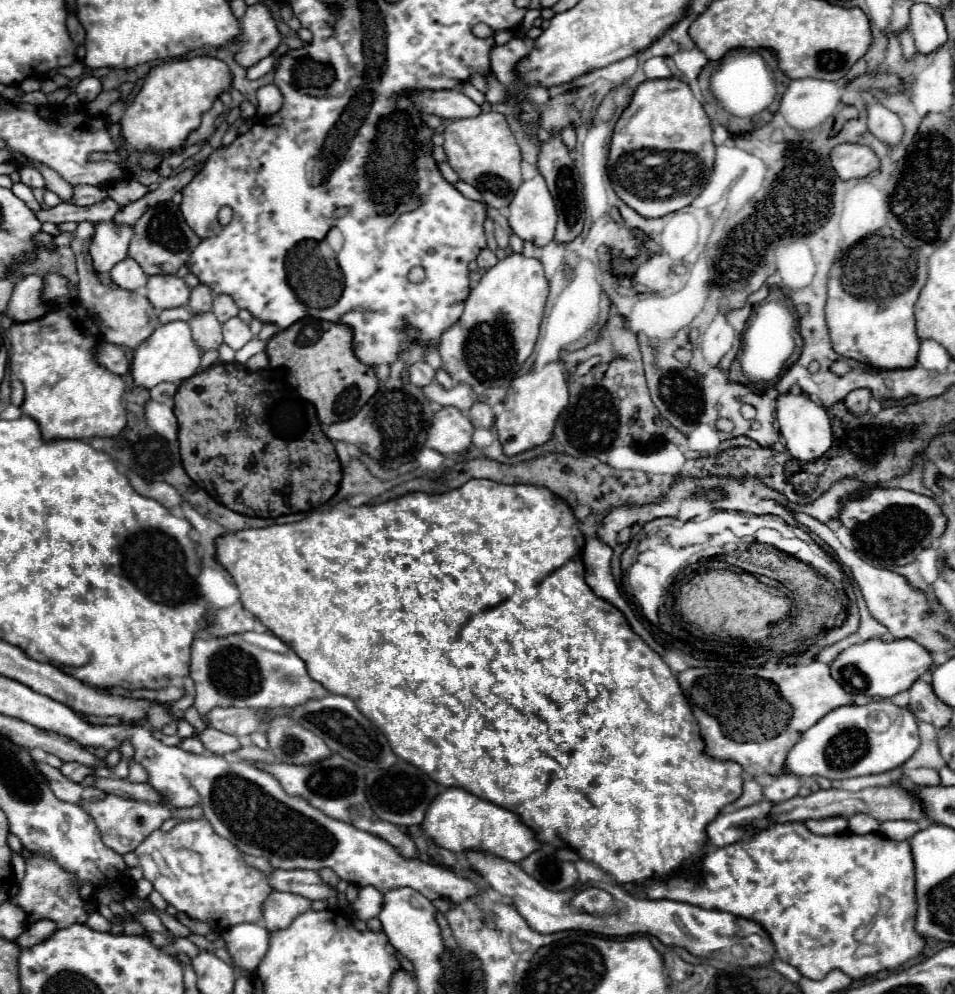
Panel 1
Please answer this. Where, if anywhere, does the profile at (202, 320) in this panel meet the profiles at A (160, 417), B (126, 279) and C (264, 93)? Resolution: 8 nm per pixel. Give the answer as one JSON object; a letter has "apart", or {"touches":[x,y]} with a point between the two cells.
{"A":"apart","B":"apart","C":"apart"}

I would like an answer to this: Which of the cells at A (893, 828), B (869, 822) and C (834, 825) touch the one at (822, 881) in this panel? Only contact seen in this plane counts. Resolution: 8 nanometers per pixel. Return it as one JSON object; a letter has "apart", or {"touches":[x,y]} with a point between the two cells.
{"A":{"touches":[892,839]},"B":{"touches":[862,834]},"C":{"touches":[822,834]}}

